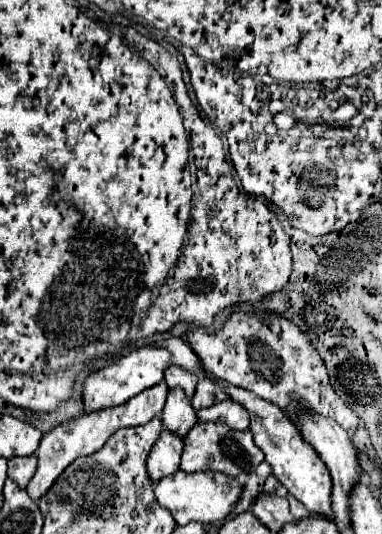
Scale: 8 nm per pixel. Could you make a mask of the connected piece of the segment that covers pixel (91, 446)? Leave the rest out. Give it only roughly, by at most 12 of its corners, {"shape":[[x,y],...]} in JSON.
{"shape":[[168,385],[44,433],[26,491],[38,501],[78,457],[158,417]]}

